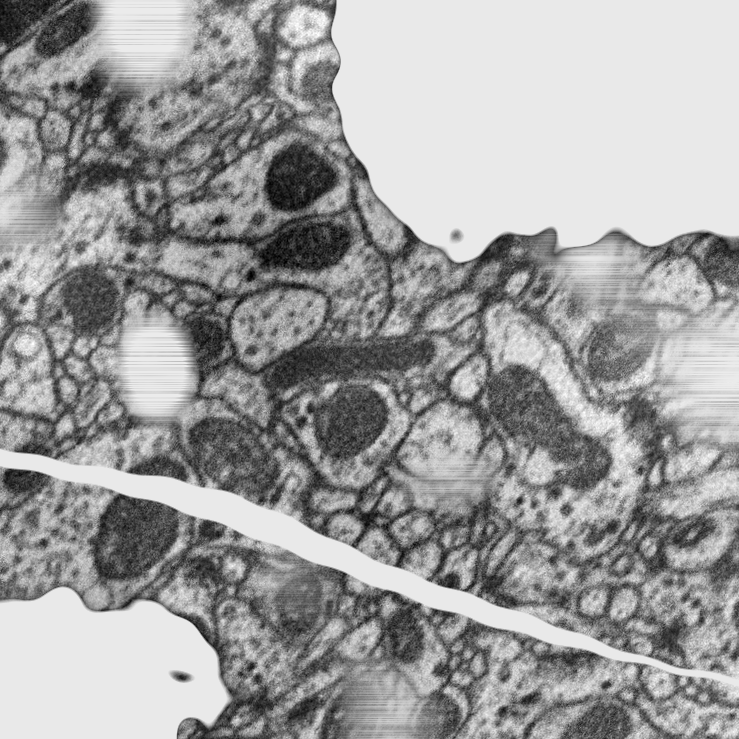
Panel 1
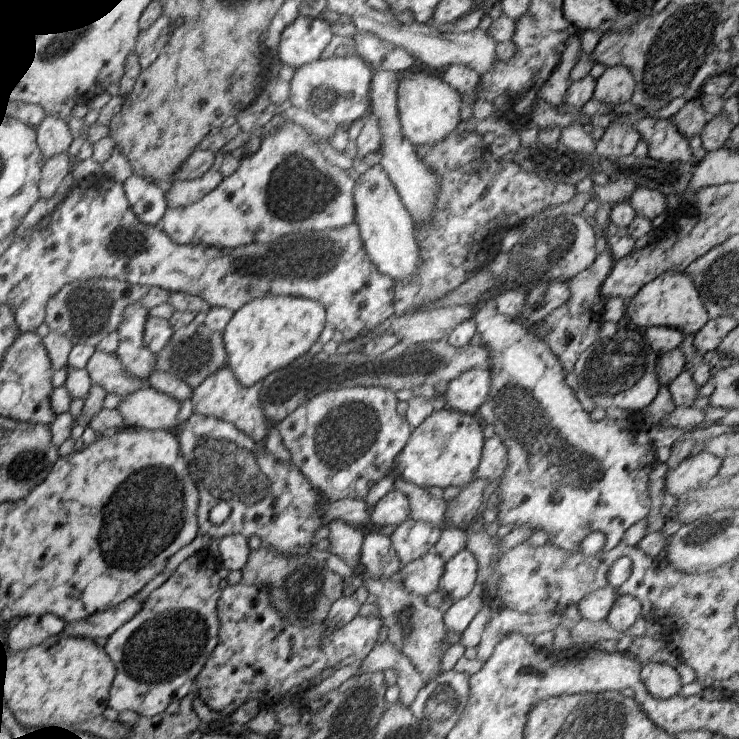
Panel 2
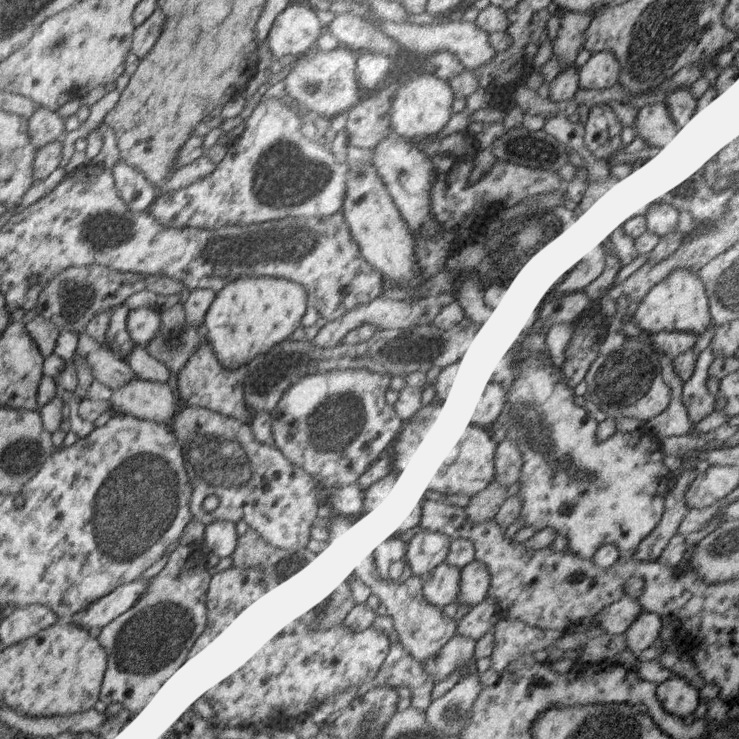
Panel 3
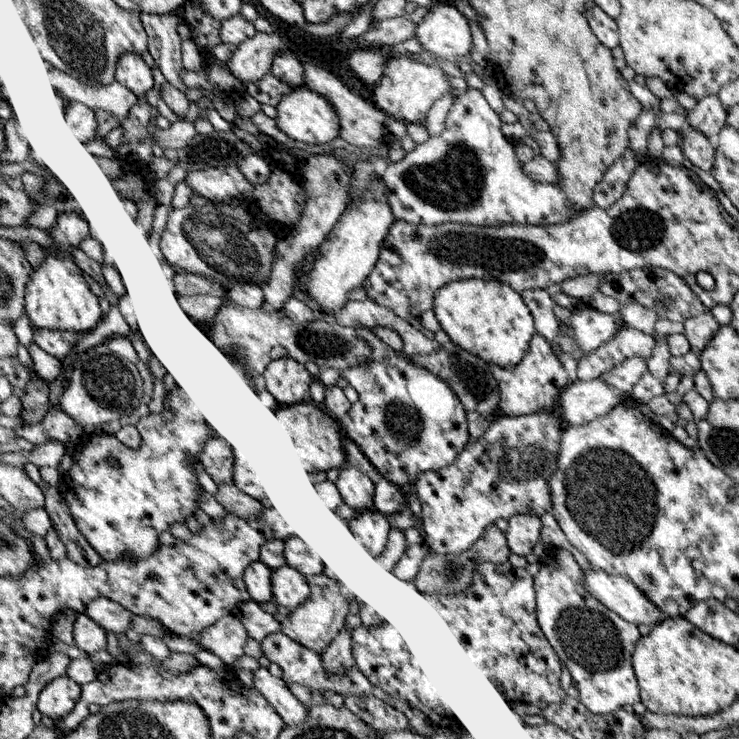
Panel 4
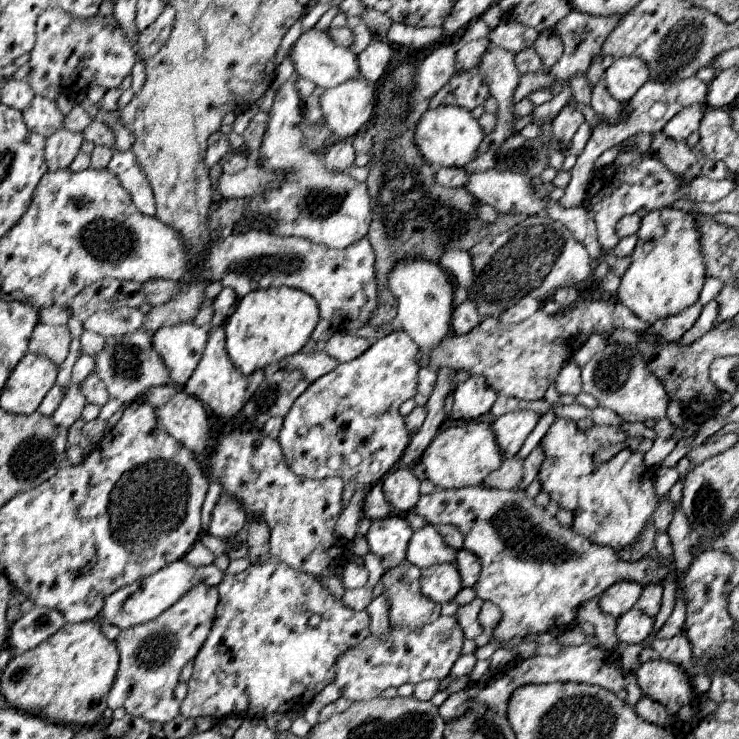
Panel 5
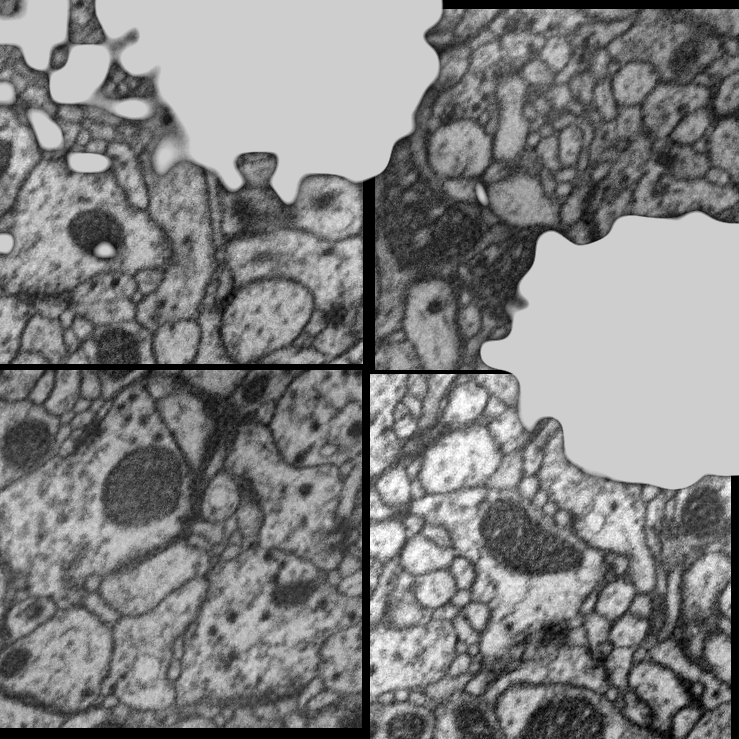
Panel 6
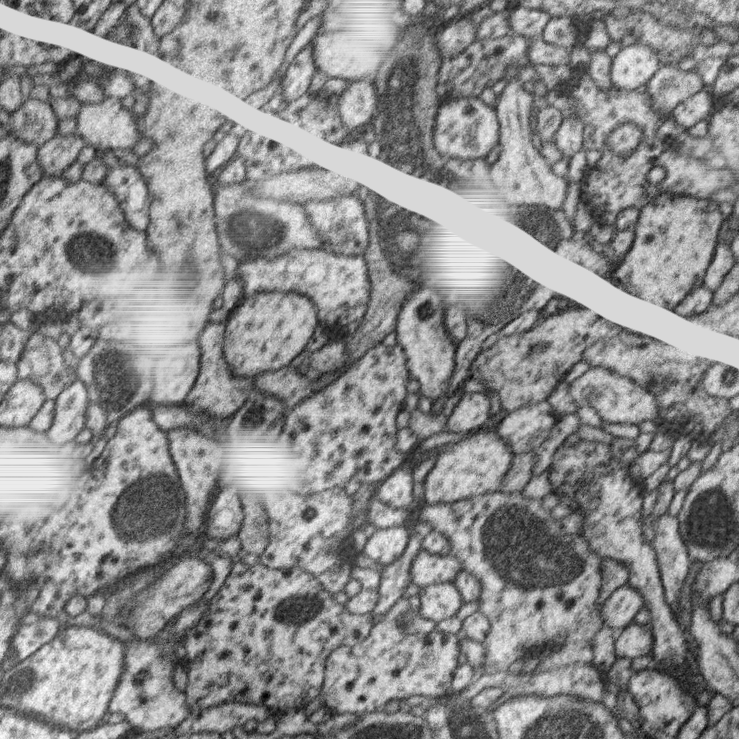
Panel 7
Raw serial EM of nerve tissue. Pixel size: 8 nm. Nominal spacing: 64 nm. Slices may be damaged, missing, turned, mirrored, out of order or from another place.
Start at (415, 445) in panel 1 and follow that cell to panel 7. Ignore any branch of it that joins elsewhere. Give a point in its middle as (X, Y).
(475, 466)

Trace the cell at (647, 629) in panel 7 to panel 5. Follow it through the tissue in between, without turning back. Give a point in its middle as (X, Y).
(635, 626)

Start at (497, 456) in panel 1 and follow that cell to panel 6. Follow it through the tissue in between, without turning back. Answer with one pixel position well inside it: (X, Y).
(512, 430)

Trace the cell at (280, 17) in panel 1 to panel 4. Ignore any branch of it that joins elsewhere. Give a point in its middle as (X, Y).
(444, 32)

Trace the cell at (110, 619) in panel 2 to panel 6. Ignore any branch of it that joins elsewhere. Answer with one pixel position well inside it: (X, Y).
(136, 590)

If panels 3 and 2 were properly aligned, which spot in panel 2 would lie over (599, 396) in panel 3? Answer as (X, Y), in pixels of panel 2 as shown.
(588, 386)

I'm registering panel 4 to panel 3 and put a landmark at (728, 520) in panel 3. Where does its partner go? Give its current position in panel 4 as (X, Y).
(5, 521)

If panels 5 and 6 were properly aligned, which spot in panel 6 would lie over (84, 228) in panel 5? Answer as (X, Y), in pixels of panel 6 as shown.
(77, 222)

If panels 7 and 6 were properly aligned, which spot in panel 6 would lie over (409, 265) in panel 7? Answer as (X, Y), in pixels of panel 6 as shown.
(420, 260)

